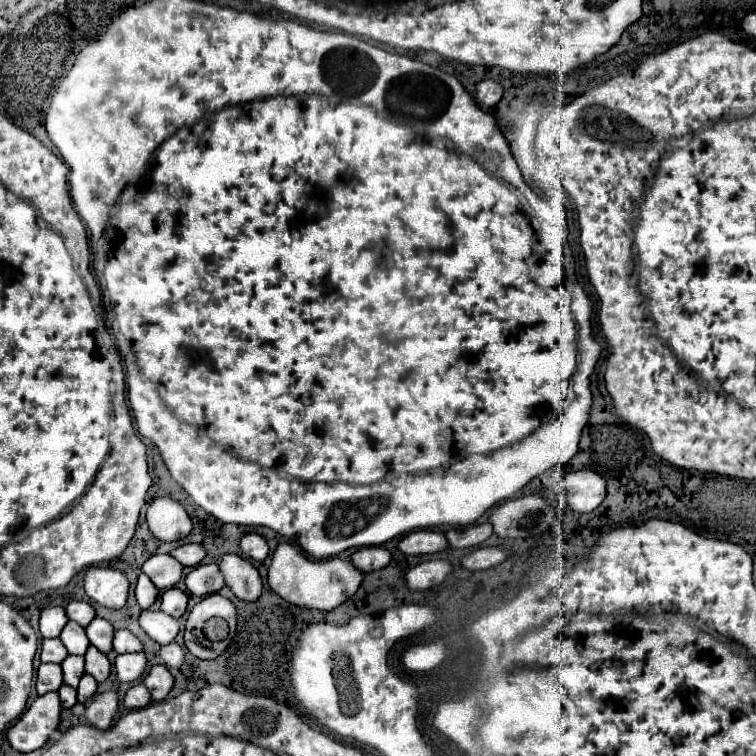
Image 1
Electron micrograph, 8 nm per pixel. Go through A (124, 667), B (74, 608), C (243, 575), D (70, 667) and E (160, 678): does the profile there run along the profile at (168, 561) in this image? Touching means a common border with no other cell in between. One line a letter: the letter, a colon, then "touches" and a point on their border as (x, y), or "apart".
A: apart
B: apart
C: apart
D: apart
E: apart

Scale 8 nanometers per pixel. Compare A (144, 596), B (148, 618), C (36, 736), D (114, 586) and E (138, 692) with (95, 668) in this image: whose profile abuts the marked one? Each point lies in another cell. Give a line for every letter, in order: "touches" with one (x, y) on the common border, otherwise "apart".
A: apart
B: apart
C: apart
D: apart
E: apart

